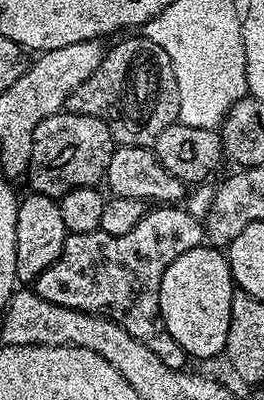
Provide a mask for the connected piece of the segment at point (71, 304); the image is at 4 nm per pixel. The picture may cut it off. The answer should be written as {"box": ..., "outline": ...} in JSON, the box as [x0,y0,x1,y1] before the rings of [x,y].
{"box":[32,207,204,369],"outline":[[[154,207],[144,219],[128,231],[128,235],[104,232],[69,234],[52,267],[44,270],[32,288],[40,299],[48,299],[60,307],[79,309],[85,313],[101,313],[122,325],[140,343],[144,343],[168,367],[182,369],[188,355],[172,339],[160,315],[160,279],[164,271],[184,251],[203,244],[204,225],[182,207]]]}

